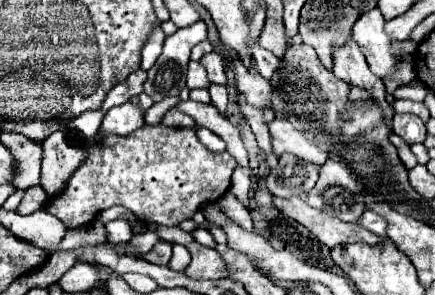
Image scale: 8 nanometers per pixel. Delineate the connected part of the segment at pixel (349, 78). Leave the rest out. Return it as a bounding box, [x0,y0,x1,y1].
[332,36,392,126]

